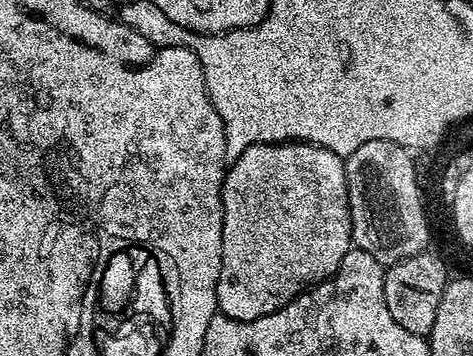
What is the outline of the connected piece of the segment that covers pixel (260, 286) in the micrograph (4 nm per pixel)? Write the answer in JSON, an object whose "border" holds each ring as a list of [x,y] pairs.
{"border":[[[253,143],[244,153],[240,153],[226,168],[226,176],[222,182],[222,212],[224,213],[224,229],[222,230],[222,264],[220,265],[220,281],[216,281],[216,301],[221,314],[232,317],[236,321],[256,321],[268,313],[276,313],[293,299],[297,299],[304,291],[317,287],[319,283],[329,279],[334,270],[344,261],[346,254],[352,250],[352,225],[350,224],[350,206],[348,205],[348,181],[343,156],[332,153],[328,149],[318,147],[314,143]]]}

